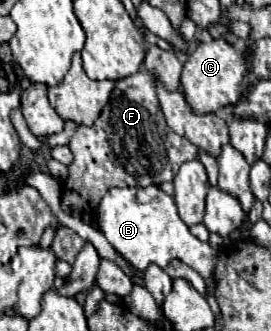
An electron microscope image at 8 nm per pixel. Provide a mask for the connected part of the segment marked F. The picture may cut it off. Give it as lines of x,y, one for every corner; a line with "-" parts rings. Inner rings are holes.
147,71
117,81
99,119
93,127
79,125
69,149
75,159
69,165
67,179
61,183
61,209
69,215
81,211
91,221
97,219
99,201
111,187
147,187
173,181
181,163
199,155
193,143
167,127
157,101
153,75

